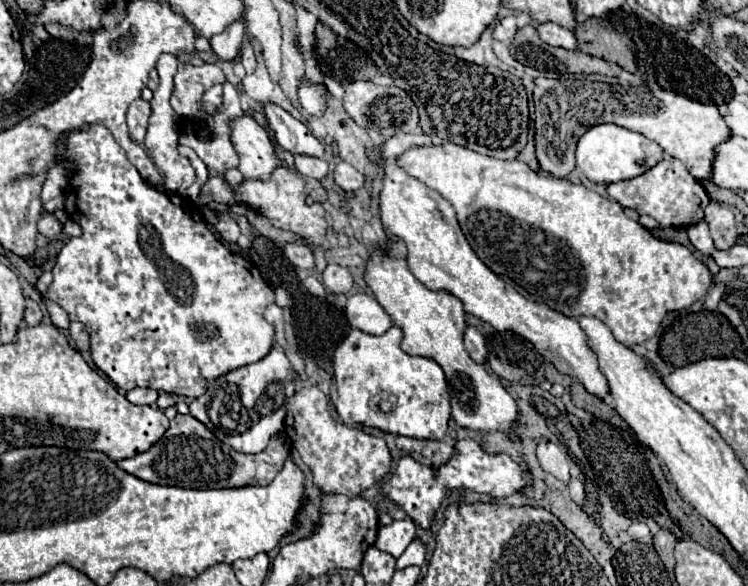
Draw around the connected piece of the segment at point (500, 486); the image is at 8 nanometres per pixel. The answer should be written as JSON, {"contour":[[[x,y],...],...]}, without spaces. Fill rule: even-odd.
{"contour":[[[473,438],[457,440],[455,442],[455,454],[439,468],[431,468],[425,464],[419,464],[411,456],[403,456],[397,462],[395,472],[391,478],[383,484],[381,494],[387,496],[391,502],[395,502],[415,524],[419,524],[423,530],[431,530],[435,512],[439,510],[443,498],[447,498],[451,492],[477,492],[487,494],[495,500],[507,498],[515,492],[523,492],[527,486],[521,466],[511,460],[507,454],[489,454],[481,448],[481,444]]]}

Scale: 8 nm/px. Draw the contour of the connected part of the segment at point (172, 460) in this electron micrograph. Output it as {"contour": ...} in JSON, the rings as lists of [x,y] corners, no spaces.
{"contour":[[[177,414],[171,420],[169,430],[163,434],[163,438],[157,444],[153,444],[143,454],[117,462],[117,466],[151,484],[205,490],[205,488],[235,488],[247,484],[267,486],[283,468],[287,456],[289,452],[279,440],[279,436],[273,436],[269,446],[259,454],[239,454],[227,446],[223,452],[223,444],[199,420],[195,420],[191,414],[187,416]]]}

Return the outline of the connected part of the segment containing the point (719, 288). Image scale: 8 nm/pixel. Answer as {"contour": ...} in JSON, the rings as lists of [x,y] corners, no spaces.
{"contour":[[[723,282],[713,284],[711,290],[709,290],[709,294],[707,294],[707,298],[705,298],[705,308],[707,310],[715,310],[717,304],[719,304],[719,300],[721,300],[721,296],[723,296],[723,292],[725,292],[725,284]]]}

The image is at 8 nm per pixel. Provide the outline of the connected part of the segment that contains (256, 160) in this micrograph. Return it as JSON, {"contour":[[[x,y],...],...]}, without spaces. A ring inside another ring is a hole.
{"contour":[[[249,116],[233,122],[231,142],[239,154],[239,172],[245,180],[271,180],[271,172],[281,166],[267,132]]]}

